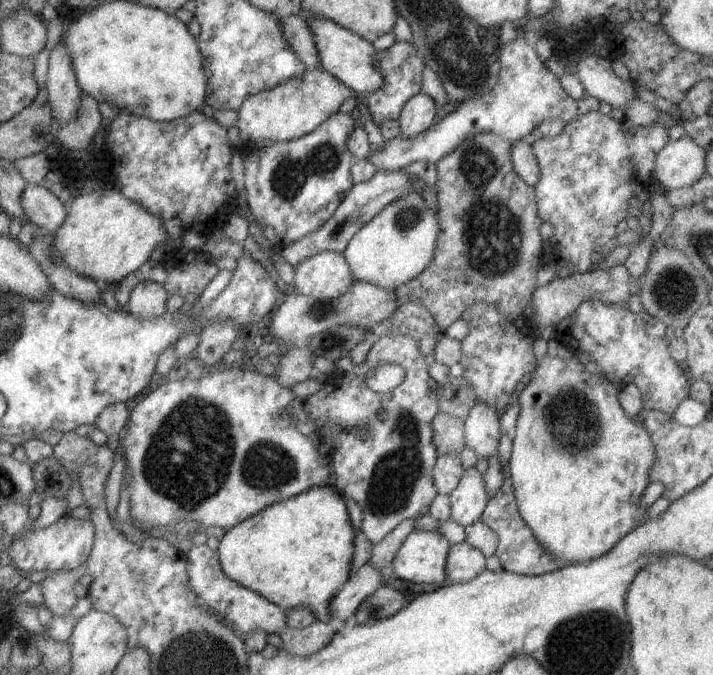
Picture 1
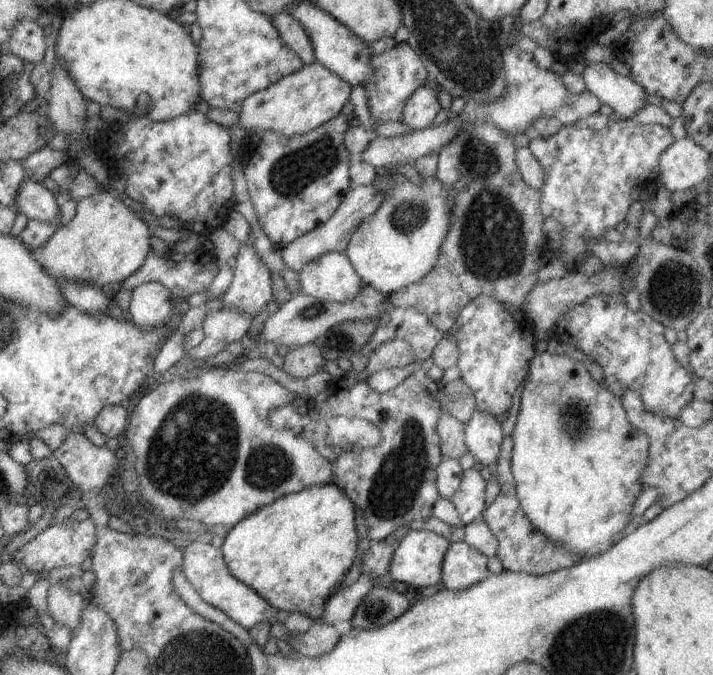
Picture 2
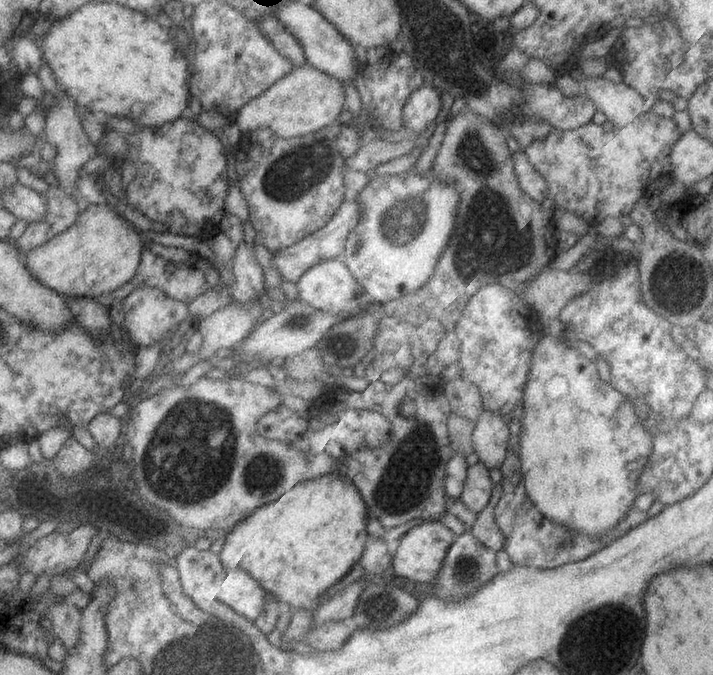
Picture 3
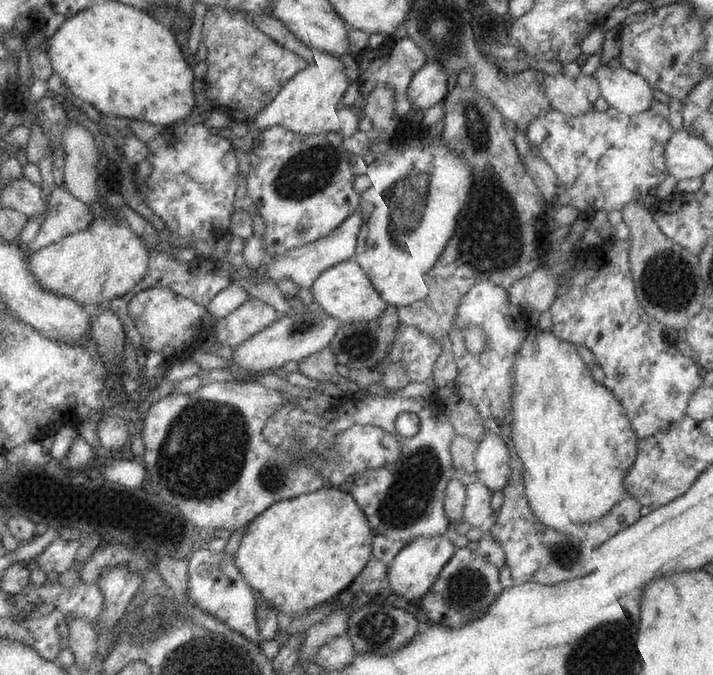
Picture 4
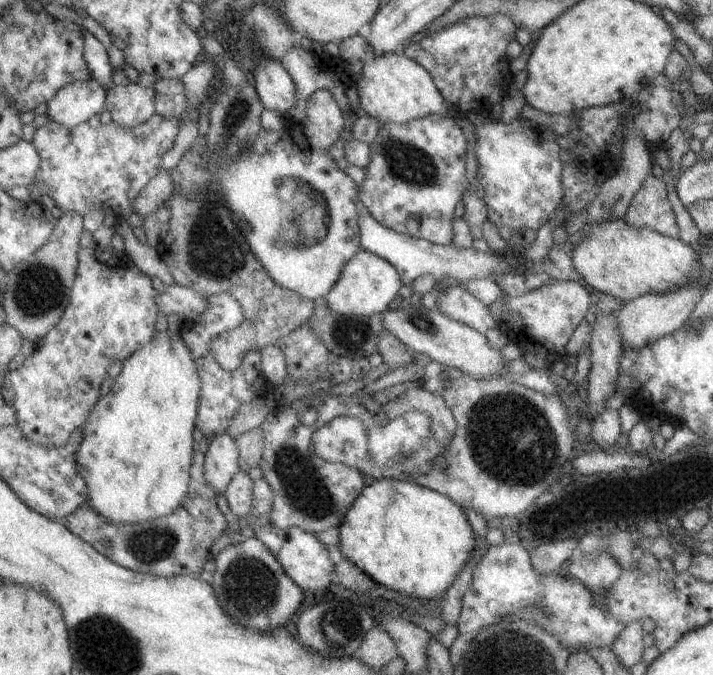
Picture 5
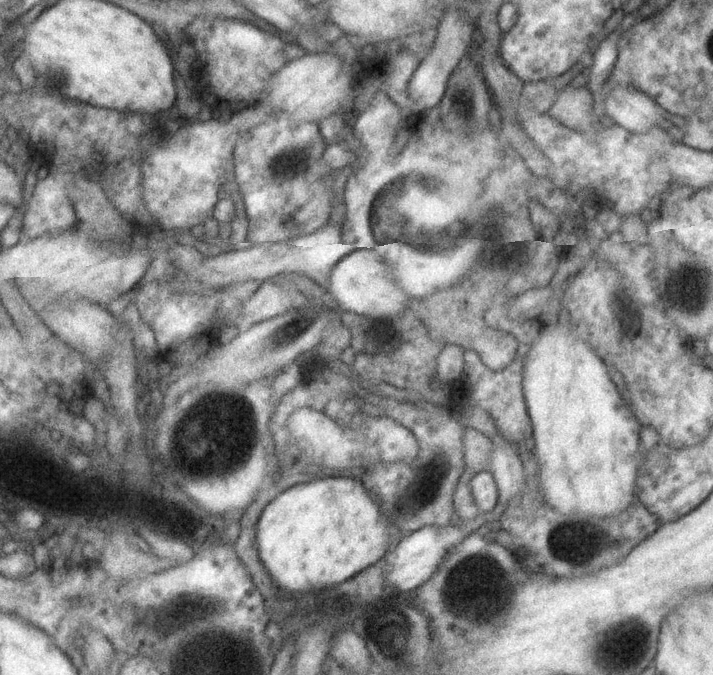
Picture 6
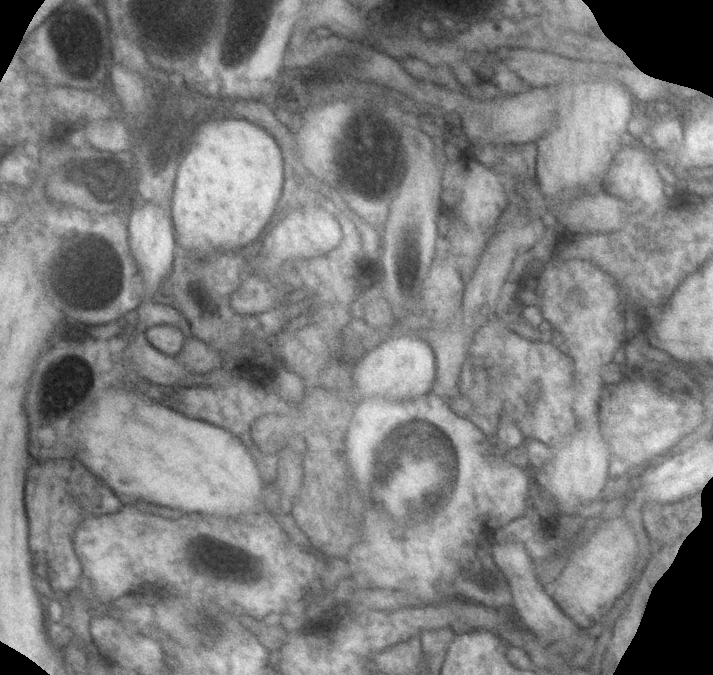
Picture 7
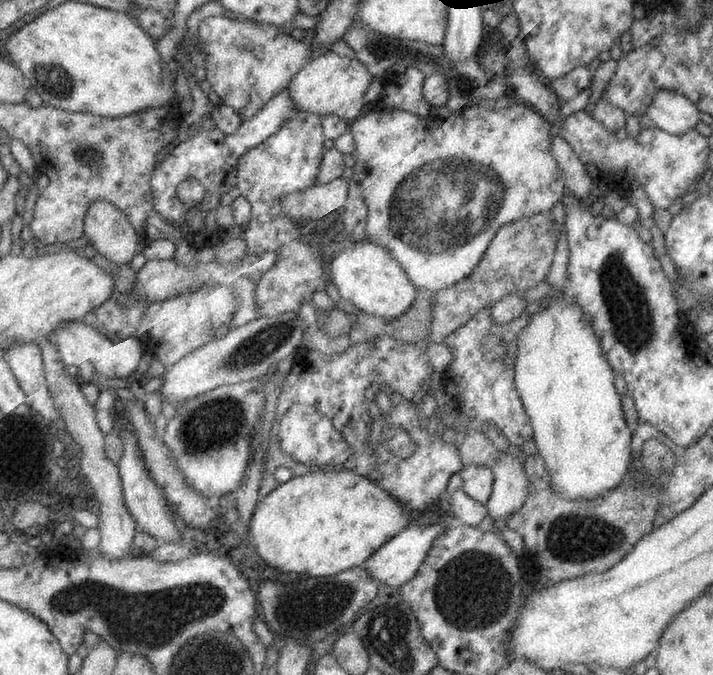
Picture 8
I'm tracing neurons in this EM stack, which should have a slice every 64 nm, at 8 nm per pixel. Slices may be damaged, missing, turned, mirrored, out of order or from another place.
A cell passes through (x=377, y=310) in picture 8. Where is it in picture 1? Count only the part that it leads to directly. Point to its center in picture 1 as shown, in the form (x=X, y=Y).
(x=325, y=276)

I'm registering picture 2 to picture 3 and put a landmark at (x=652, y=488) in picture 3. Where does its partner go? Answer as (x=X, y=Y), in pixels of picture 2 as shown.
(x=647, y=495)

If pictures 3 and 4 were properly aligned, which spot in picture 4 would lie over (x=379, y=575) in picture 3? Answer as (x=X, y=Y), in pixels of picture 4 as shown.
(x=378, y=591)

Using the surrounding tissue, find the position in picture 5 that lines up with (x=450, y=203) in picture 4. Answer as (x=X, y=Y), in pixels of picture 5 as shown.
(x=258, y=212)

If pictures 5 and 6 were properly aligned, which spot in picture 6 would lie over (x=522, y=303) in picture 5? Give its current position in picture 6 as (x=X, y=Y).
(x=202, y=302)

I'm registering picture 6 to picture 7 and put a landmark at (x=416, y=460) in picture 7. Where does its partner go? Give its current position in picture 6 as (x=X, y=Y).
(x=408, y=218)

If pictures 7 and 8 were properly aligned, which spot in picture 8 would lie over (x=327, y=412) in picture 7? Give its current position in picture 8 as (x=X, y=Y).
(x=442, y=310)

